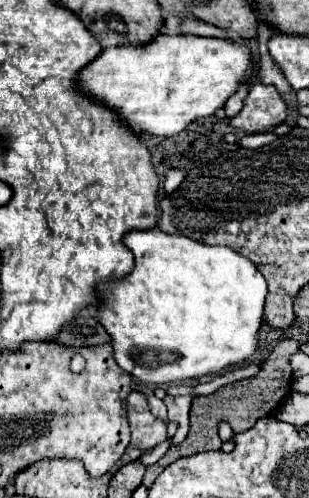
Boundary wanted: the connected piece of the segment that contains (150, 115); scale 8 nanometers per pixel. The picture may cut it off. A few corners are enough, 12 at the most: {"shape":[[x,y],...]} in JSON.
{"shape":[[170,36],[106,48],[80,88],[174,136],[258,70],[250,44]]}

